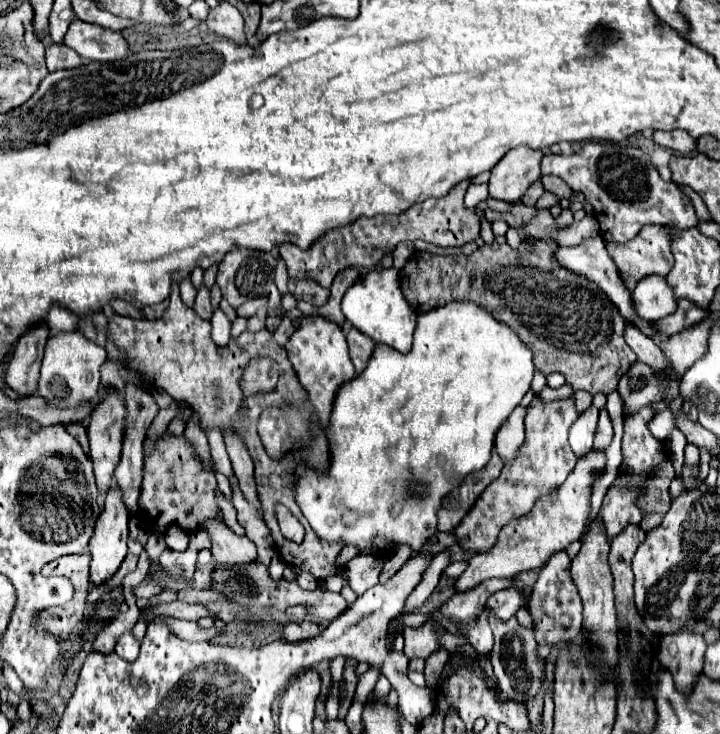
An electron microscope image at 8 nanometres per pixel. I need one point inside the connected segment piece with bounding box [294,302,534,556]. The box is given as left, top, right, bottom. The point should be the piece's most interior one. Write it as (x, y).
(405, 432)

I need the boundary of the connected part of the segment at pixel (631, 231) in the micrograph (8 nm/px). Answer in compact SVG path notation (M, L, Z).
M588 142L584 144L584 150L572 156L544 154L540 168L544 176L560 176L572 190L580 190L586 196L594 206L602 230L600 234L606 242L628 242L644 224L676 224L676 228L690 228L698 222L692 202L674 182L664 182L650 164L650 156L638 148Z

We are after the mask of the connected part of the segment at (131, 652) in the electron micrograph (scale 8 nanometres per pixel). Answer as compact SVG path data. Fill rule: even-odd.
M126 634L126 636L118 638L118 642L116 642L116 650L114 650L114 652L116 652L120 658L124 658L124 660L132 662L132 660L136 660L136 658L138 658L140 642L138 642L138 640L134 640L134 636L132 636L132 634Z

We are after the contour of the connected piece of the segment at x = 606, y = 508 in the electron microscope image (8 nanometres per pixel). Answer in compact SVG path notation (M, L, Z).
M642 408L640 412L628 416L624 420L624 438L622 438L622 456L624 456L624 464L626 470L618 474L618 478L612 482L612 486L608 488L602 508L600 508L600 518L606 524L606 532L608 536L616 536L618 532L622 532L628 524L640 524L640 508L638 508L638 498L642 496L640 492L644 492L644 486L652 480L652 472L654 468L658 468L660 464L664 464L668 460L666 454L666 444L660 442L658 438L654 438L648 430L648 422L650 422L650 408Z

